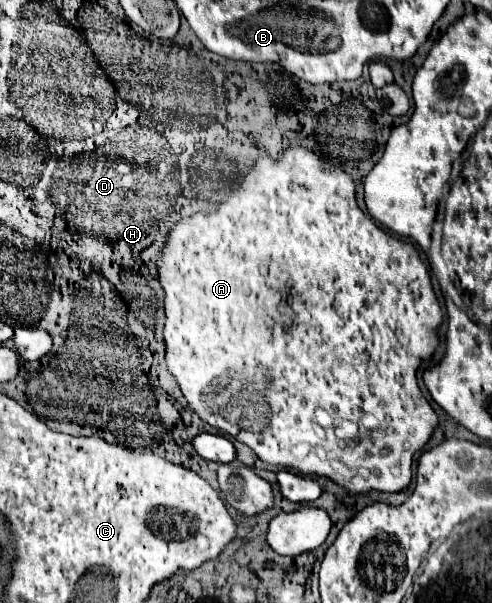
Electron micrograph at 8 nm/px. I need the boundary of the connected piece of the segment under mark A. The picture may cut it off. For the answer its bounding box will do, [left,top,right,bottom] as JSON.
[155,146,443,494]

